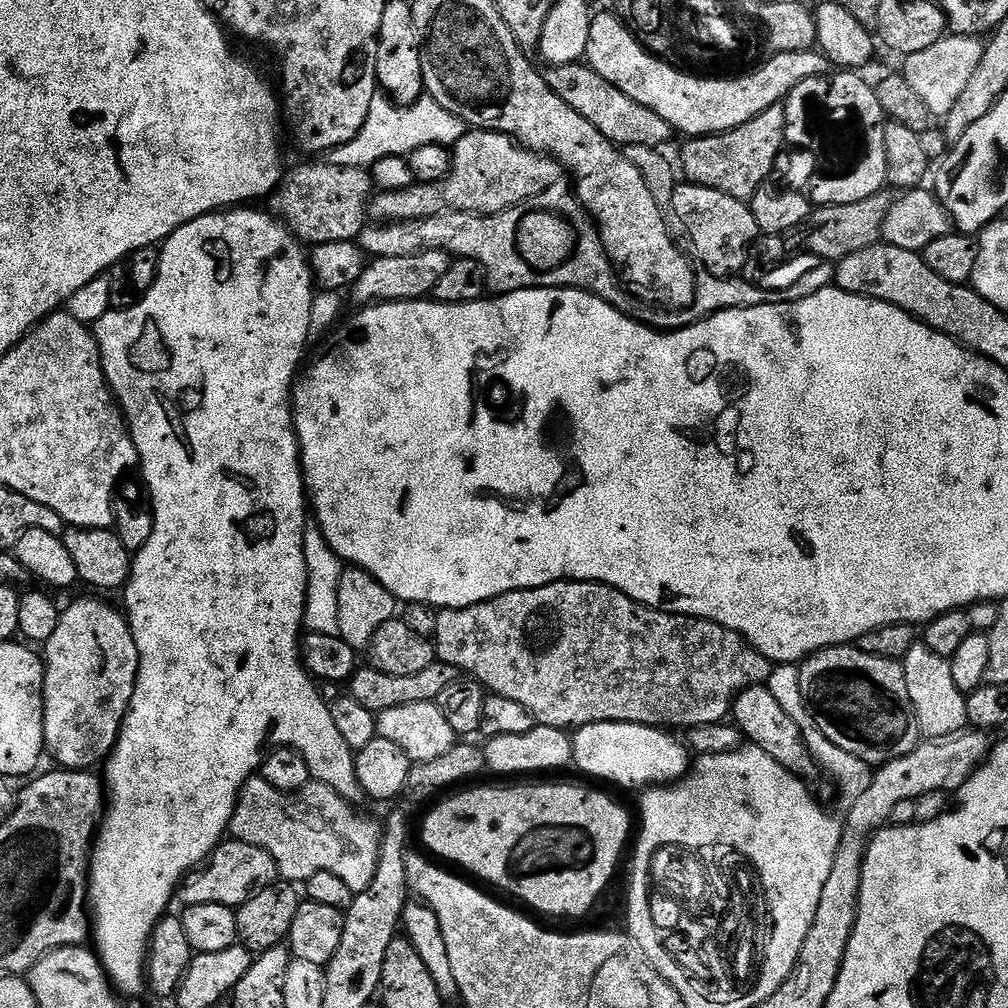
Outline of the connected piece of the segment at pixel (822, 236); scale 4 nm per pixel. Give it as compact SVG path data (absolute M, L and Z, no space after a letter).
M877 194L870 198L862 198L862 202L817 207L799 228L784 232L781 236L761 235L758 240L760 256L766 263L776 264L779 260L786 259L791 252L805 248L817 256L815 258L817 261L838 262L843 256L849 256L852 252L866 250L866 246L881 243L880 231L888 213L889 203L889 197Z

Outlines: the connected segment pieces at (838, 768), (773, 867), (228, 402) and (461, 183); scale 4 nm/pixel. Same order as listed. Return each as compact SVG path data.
M773 667L772 676L766 686L770 690L770 694L774 694L774 698L778 698L778 706L782 706L782 710L786 710L786 714L790 714L790 718L794 718L794 722L800 727L800 734L804 738L804 743L811 750L812 757L816 760L817 765L823 771L825 769L828 773L832 774L841 794L846 797L847 801L856 800L870 786L874 771L873 767L854 757L854 754L846 754L846 750L842 750L834 742L830 742L830 738L826 738L826 734L822 734L822 730L818 730L818 726L814 722L814 718L802 698L799 667Z
M741 746L724 754L710 754L709 756L700 756L699 759L691 765L687 776L682 780L675 781L667 786L652 786L643 793L644 796L640 800L640 816L644 819L644 830L650 835L650 843L659 846L660 840L688 840L688 844L700 842L713 843L715 840L721 842L731 842L741 847L747 856L756 860L759 864L759 871L763 873L763 885L768 888L768 896L771 897L773 914L773 940L772 945L768 949L769 962L766 965L764 977L760 979L760 988L754 994L760 994L765 1000L774 994L774 990L778 990L778 986L782 986L782 982L786 982L786 978L790 978L790 974L794 970L794 966L798 962L798 954L802 954L802 942L806 942L806 933L810 931L810 926L814 926L814 914L818 914L818 901L822 899L822 890L826 887L826 878L830 875L830 866L834 866L834 854L838 850L838 842L840 841L840 829L842 827L839 819L835 820L818 801L812 797L812 792L807 788L805 781L791 772L789 768L784 768L778 762L774 762L774 758L770 758L770 754L766 754L760 748L751 746Z
M233 206L194 218L194 222L186 222L186 226L174 230L160 248L160 269L154 286L150 286L148 293L134 306L110 310L94 325L100 361L112 395L128 422L138 468L144 471L144 480L148 483L146 492L154 513L154 534L150 534L150 542L133 555L132 573L122 589L122 608L138 646L140 665L134 698L130 698L124 724L120 727L112 755L106 761L105 772L102 772L106 785L106 811L92 845L88 874L88 904L94 940L96 936L94 948L113 988L124 998L145 991L148 940L157 922L163 920L169 911L168 903L174 900L184 877L193 868L201 867L229 835L240 791L247 780L259 773L269 750L294 749L306 758L306 766L310 766L315 783L330 786L353 806L365 799L364 787L358 782L356 773L356 753L346 746L341 732L336 729L329 701L320 697L317 681L305 668L302 659L302 629L308 589L304 553L306 489L304 469L300 467L300 443L292 420L292 394L298 373L305 363L304 347L310 343L310 310L314 295L312 266L305 245L296 239L288 225L271 211L259 212L256 208L259 207Z
M483 130L465 131L464 137L451 149L452 169L444 180L433 184L416 182L411 188L400 192L377 191L368 202L368 220L378 224L396 224L400 220L421 220L437 216L443 212L477 212L480 216L492 216L495 212L504 212L515 204L526 202L554 186L561 179L560 163L551 156L531 152L523 144L501 132Z

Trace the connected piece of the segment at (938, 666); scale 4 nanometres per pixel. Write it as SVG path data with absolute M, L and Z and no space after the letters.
M918 642L902 661L906 674L906 690L910 694L912 709L920 727L921 737L928 742L943 742L969 727L966 714L967 695L958 690L954 682L954 670L949 657L934 654L923 642Z

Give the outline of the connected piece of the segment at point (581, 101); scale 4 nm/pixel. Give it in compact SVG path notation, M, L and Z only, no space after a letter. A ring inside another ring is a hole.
M583 63L552 66L547 71L543 73L543 78L560 95L562 102L566 102L566 106L574 106L574 110L578 110L578 114L582 114L582 118L586 118L586 122L594 126L594 130L598 130L610 143L621 149L630 146L663 149L664 143L674 136L674 129L670 122L666 122L666 118L654 114L654 110L646 110L642 102L626 98L626 94L622 94L618 86L606 82L602 74Z

